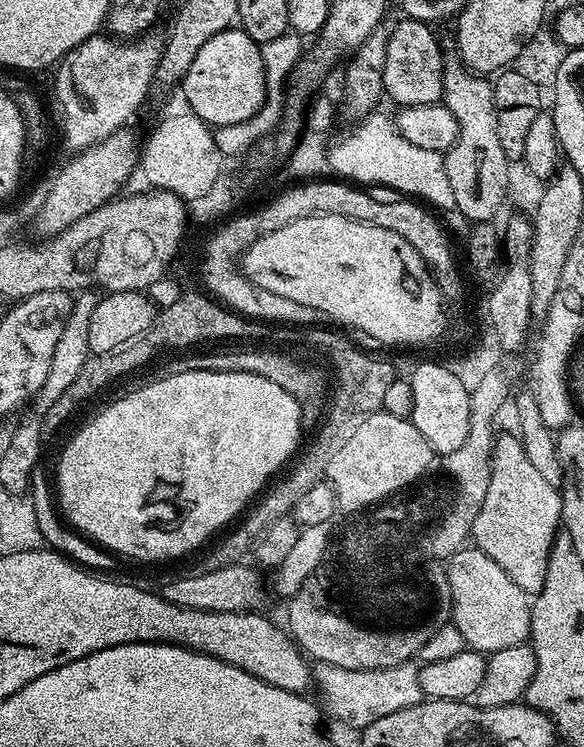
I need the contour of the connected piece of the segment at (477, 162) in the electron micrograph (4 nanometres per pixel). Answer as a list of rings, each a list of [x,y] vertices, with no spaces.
[[[459,62],[449,63],[444,70],[442,103],[458,122],[458,138],[454,146],[443,153],[446,178],[454,190],[455,211],[471,222],[491,221],[492,215],[506,204],[508,195],[507,168],[510,161],[498,142],[496,107],[492,84],[483,75],[469,72]]]

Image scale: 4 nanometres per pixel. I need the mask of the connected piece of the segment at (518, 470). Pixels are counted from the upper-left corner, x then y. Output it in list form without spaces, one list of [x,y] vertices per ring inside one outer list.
[[[497,435],[492,445],[492,469],[490,470],[490,486],[486,490],[486,498],[482,498],[482,510],[472,523],[470,540],[477,548],[481,548],[486,558],[494,558],[506,574],[530,598],[535,598],[546,582],[546,566],[548,565],[548,552],[552,542],[556,539],[558,529],[561,527],[560,501],[561,489],[557,485],[546,482],[542,474],[538,474],[538,466],[533,466],[530,458],[526,458],[526,450],[520,444],[519,435]]]

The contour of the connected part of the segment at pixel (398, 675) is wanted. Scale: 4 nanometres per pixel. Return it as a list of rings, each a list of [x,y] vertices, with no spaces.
[[[412,662],[382,670],[342,670],[342,666],[317,663],[314,680],[318,688],[320,684],[326,712],[328,707],[328,712],[334,719],[357,730],[363,730],[378,722],[378,718],[386,718],[386,714],[394,714],[425,699],[422,686],[418,686],[419,673],[419,667]]]

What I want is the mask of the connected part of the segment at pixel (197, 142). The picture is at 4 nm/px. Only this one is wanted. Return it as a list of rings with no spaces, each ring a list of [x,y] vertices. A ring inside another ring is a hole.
[[[181,110],[177,116],[168,116],[152,132],[148,142],[143,143],[138,156],[138,168],[149,180],[153,189],[172,192],[181,196],[198,196],[208,191],[218,179],[222,169],[222,157],[213,129],[193,112]]]

